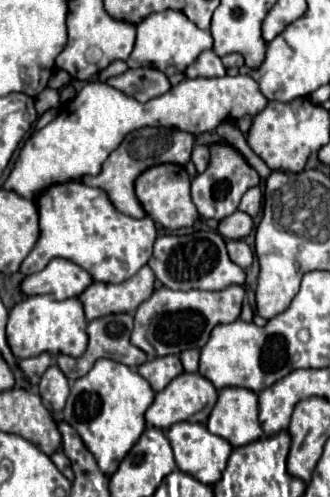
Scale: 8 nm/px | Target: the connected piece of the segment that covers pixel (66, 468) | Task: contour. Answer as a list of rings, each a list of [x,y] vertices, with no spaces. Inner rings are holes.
[[[56,452],[56,454],[52,454],[52,462],[56,464],[56,468],[64,474],[64,476],[68,476],[70,480],[72,480],[72,472],[70,472],[70,462],[68,462],[68,458],[64,456],[64,452]]]

